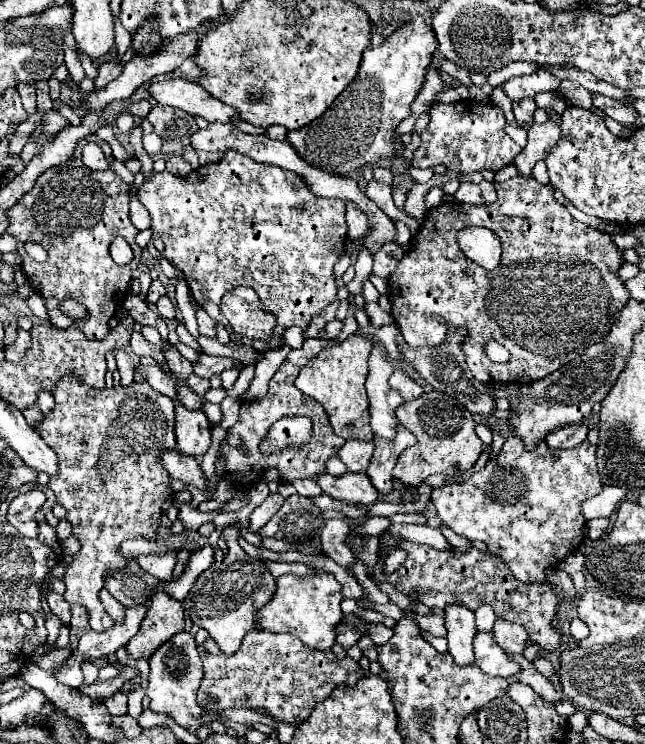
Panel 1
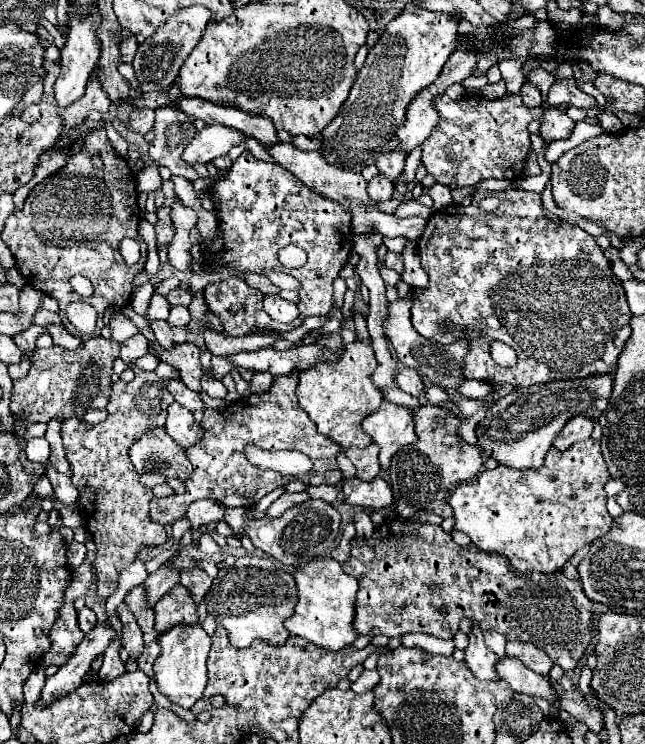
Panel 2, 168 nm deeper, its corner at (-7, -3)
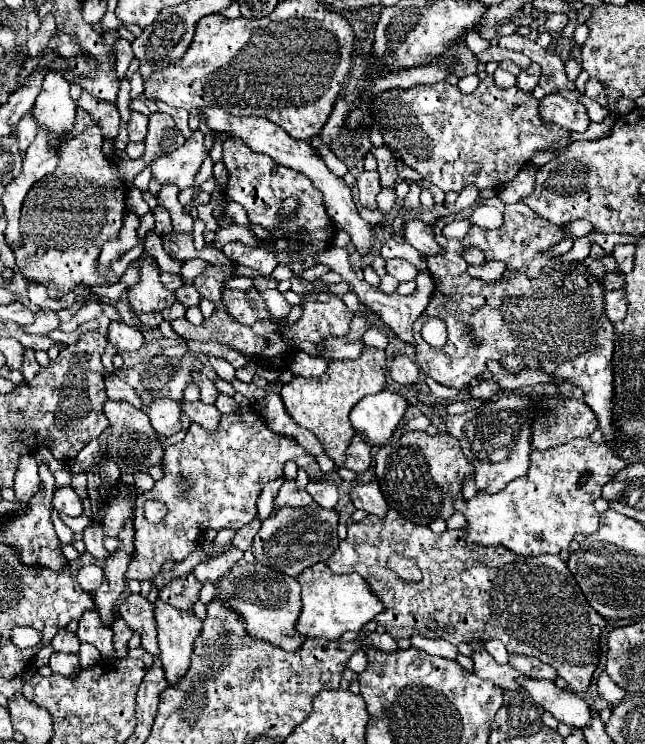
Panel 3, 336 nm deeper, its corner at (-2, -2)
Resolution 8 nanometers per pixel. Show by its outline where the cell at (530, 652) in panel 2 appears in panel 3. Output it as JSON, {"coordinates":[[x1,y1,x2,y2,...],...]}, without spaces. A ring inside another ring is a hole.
{"coordinates":[[510,656,510,666,518,668,528,678,542,678,542,680,556,680,558,674,548,664,542,664,538,658,532,656]]}

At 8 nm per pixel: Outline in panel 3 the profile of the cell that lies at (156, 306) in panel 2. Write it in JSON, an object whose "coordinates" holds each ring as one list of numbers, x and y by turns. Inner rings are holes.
{"coordinates":[[144,250,138,258,140,262,140,280,128,288,128,304,134,312,162,312,164,308,176,302,172,290,168,290,160,280,160,268,154,262,154,256]]}

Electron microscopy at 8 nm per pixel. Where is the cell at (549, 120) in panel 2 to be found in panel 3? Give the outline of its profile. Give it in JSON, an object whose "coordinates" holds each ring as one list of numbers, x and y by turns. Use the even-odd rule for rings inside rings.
{"coordinates":[[560,92,544,96,540,102,540,116,546,122,558,124,570,132,584,132,588,128,584,104,566,100]]}

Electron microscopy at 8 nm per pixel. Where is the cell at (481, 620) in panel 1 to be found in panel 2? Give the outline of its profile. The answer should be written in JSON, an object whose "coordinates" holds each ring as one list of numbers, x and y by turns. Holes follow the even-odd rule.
{"coordinates":[[493,629,483,631,483,635,485,635,487,647,489,647,493,653,497,653,499,657,505,657,505,643,507,643,507,639,505,639,501,633,495,633]]}

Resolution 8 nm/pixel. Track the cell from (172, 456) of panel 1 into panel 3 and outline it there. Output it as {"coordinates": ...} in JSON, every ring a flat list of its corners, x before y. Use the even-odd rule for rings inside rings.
{"coordinates":[[106,400,102,410,112,426,112,434,108,436,108,454,116,460,122,474,134,474,134,470,146,472,150,466,162,462,164,450,144,412,136,410,132,404,124,400]]}

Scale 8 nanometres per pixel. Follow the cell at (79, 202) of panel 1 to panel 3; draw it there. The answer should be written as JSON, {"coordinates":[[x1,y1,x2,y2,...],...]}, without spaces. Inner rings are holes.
{"coordinates":[[92,124,74,138,68,138,58,150,58,168,50,176,38,180,38,184,30,188,22,204,20,228,24,244,22,248,14,248,14,256,24,278,30,282,54,286,60,292,60,298,66,296,78,284,106,284,104,274,98,272,100,246,108,240,118,238,126,210,126,192,126,184,118,180,116,164,108,162,102,154,102,134,98,132,98,126]]}

